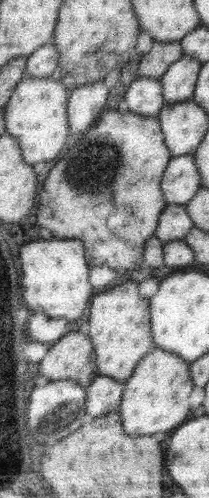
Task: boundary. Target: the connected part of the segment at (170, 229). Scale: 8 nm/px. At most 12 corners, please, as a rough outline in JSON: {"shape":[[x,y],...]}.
{"shape":[[185,205],[161,212],[154,237],[182,241],[193,226]]}

